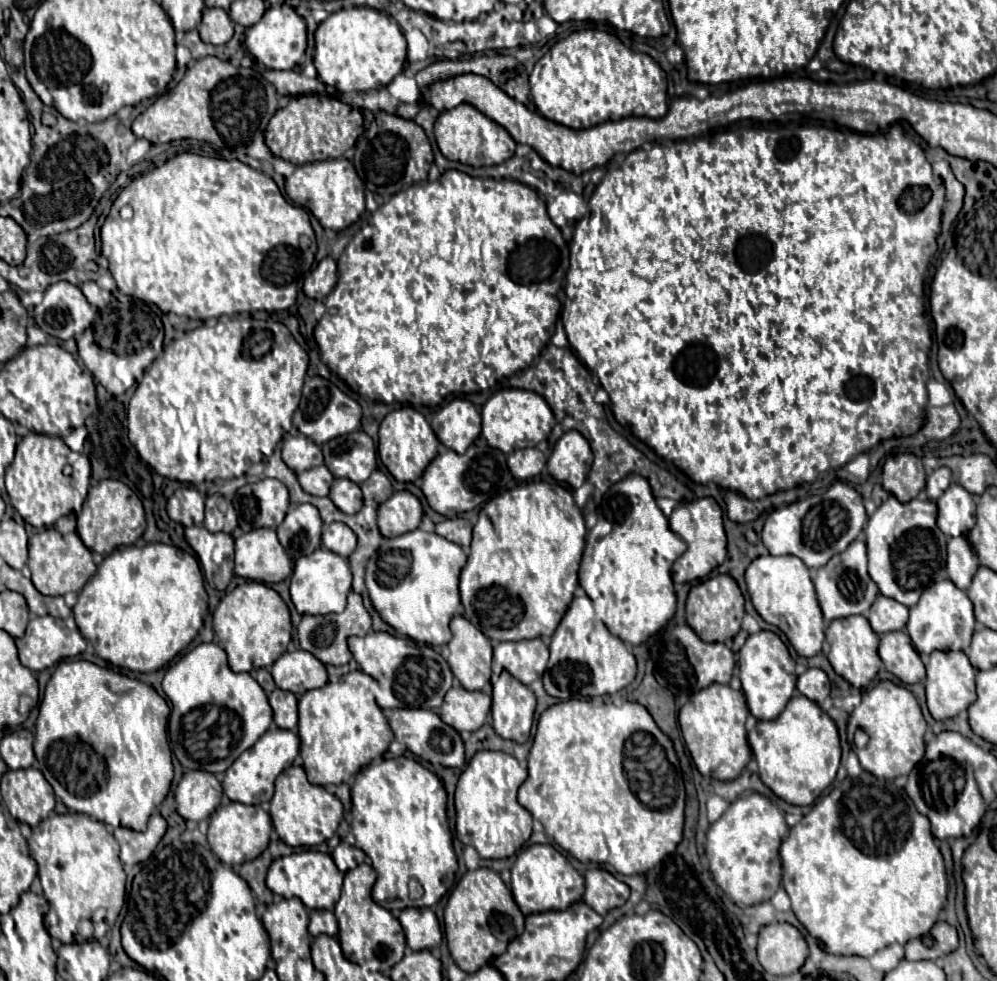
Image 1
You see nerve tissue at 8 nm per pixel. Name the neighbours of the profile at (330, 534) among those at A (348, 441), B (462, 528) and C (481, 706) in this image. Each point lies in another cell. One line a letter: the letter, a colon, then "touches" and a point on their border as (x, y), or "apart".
A: apart
B: apart
C: apart

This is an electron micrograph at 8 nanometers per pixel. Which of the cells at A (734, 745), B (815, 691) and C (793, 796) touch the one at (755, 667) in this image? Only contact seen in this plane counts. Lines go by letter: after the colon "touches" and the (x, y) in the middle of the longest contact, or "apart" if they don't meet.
A: touches (745, 700)
B: touches (796, 682)
C: touches (780, 712)

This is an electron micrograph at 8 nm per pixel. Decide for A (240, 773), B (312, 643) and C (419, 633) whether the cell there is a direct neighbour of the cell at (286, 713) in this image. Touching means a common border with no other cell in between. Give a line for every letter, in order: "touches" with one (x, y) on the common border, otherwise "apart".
A: touches (284, 728)
B: apart
C: apart

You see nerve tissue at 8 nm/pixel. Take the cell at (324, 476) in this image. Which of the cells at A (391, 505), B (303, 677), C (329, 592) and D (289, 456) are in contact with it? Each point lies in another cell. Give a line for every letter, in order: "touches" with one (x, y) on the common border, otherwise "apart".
A: apart
B: apart
C: apart
D: touches (310, 467)

